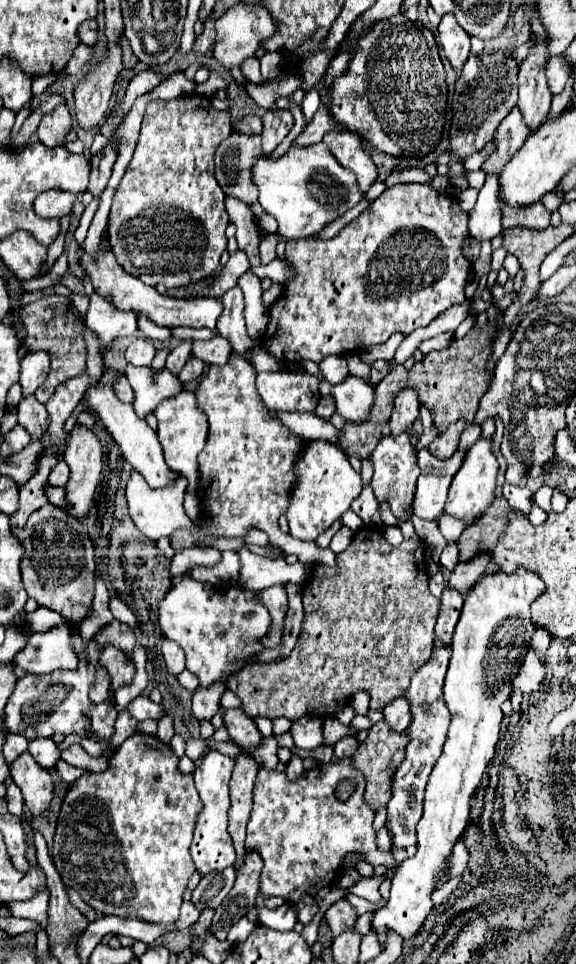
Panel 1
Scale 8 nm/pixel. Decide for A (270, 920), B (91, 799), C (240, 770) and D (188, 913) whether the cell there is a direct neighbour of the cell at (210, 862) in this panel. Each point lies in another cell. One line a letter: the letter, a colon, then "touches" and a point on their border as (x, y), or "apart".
A: apart
B: touches (196, 820)
C: touches (228, 813)
D: apart

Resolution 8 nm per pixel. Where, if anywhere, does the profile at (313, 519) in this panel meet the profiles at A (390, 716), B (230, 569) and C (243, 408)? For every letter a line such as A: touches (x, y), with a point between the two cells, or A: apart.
A: apart
B: apart
C: touches (294, 477)

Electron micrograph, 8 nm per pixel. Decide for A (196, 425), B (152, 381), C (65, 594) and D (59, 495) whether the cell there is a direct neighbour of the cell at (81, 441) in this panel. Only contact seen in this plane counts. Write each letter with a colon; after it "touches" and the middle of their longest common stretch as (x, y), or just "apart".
A: apart
B: apart
C: touches (71, 514)
D: touches (66, 497)

